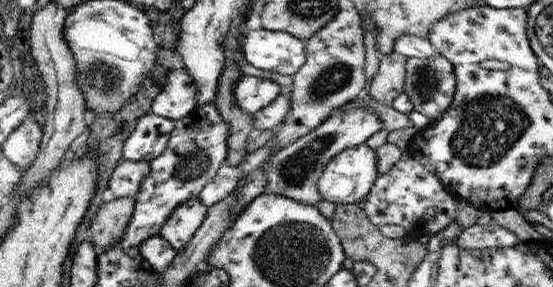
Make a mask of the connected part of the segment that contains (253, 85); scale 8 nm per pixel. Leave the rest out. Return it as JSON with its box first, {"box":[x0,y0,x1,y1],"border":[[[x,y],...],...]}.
{"box":[234,75,285,114],"border":[[[241,75],[234,86],[234,101],[247,114],[256,112],[271,104],[285,90],[272,79]]]}

